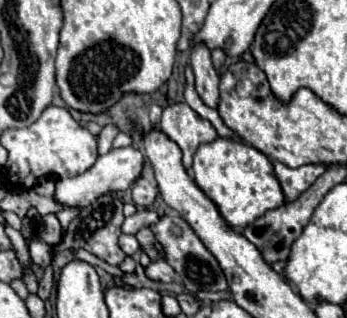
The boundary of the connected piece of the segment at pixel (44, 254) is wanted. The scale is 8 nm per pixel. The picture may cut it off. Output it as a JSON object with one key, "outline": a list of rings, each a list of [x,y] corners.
{"outline":[[[36,236],[36,240],[32,240],[32,244],[30,244],[30,256],[32,256],[32,260],[36,260],[36,264],[40,264],[42,268],[46,268],[48,262],[52,260],[50,246],[44,244],[44,240],[40,240],[38,236]]]}

